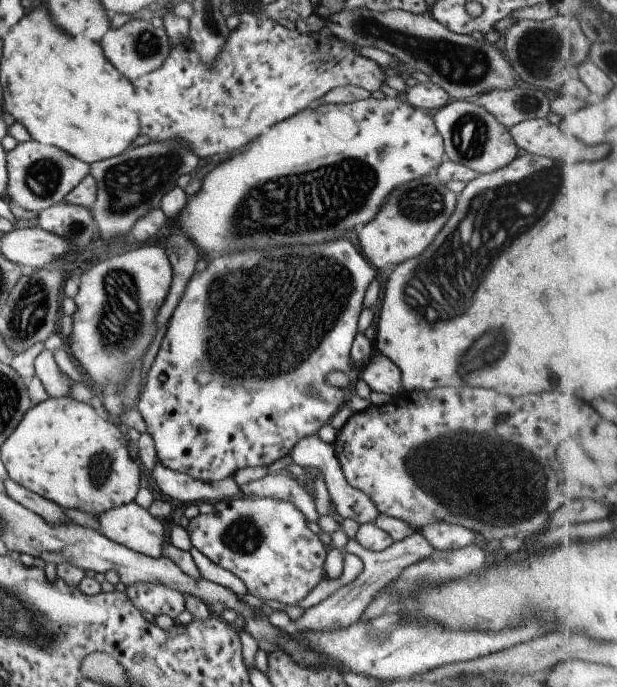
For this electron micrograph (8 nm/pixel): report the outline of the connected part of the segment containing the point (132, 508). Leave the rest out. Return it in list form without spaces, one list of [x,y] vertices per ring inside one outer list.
[[[134,502],[96,515],[94,531],[129,550],[150,557],[161,557],[163,527],[157,519]]]

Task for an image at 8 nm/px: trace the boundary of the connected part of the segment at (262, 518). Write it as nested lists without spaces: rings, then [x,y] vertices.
[[[239,496],[229,501],[212,505],[212,512],[197,513],[188,520],[185,528],[190,543],[213,564],[229,570],[243,582],[249,594],[263,600],[275,600],[279,604],[291,605],[309,596],[308,592],[317,586],[325,576],[323,560],[327,547],[305,526],[302,514],[289,501],[269,497]]]

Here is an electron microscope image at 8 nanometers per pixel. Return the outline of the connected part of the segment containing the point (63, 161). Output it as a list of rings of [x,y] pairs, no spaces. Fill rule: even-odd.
[[[31,138],[17,143],[5,154],[7,178],[2,201],[11,201],[9,203],[31,212],[38,213],[54,203],[62,202],[89,170],[89,165],[77,157],[72,157],[55,146],[39,144]]]

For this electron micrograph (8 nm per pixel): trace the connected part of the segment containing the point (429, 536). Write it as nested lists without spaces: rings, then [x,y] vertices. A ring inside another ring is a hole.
[[[447,521],[426,524],[415,532],[423,536],[435,551],[453,551],[477,542],[477,536],[472,535],[466,527]]]

